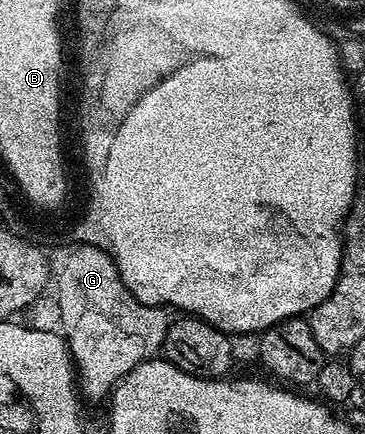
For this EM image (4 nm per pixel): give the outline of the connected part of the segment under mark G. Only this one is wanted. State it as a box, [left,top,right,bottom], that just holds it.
[56,244,170,345]

